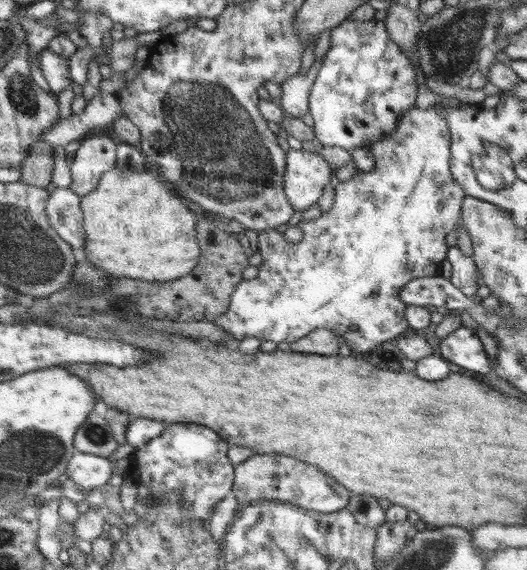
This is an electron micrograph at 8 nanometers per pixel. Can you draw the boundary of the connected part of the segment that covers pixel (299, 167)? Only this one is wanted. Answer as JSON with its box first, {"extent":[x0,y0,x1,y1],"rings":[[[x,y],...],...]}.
{"extent":[283,148,332,211],"rings":[[[303,148],[286,152],[283,188],[293,209],[304,211],[317,204],[331,176],[332,168],[319,153]]]}

